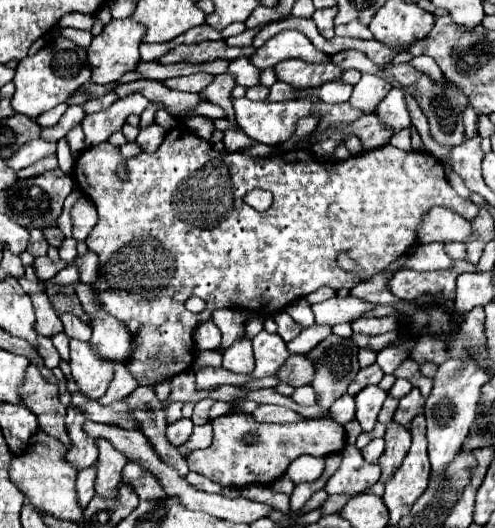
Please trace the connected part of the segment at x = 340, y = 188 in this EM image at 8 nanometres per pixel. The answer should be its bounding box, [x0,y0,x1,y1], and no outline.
[75,127,479,385]

